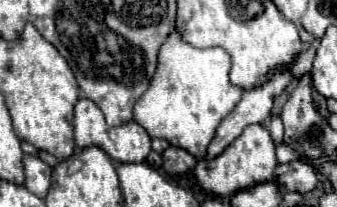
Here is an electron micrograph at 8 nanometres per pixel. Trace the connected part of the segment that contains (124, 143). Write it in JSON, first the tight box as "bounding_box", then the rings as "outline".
{"bounding_box":[73,98,151,162],"outline":[[[81,98],[75,106],[75,120],[73,120],[73,128],[75,128],[75,142],[79,148],[87,148],[87,146],[99,146],[101,150],[105,150],[105,154],[115,160],[115,162],[145,162],[147,154],[151,152],[151,138],[149,134],[137,124],[137,122],[127,122],[123,126],[109,126],[101,114],[101,110],[97,108],[95,102],[89,102],[87,98]]]}

